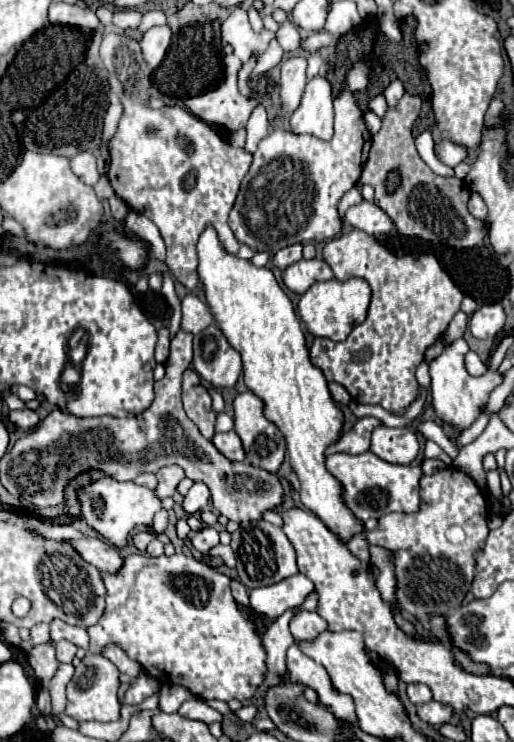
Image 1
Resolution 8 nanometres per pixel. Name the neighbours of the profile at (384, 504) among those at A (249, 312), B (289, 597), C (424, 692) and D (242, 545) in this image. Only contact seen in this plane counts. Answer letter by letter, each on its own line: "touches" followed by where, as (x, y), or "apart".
A: touches (341, 492)
B: apart
C: apart
D: apart

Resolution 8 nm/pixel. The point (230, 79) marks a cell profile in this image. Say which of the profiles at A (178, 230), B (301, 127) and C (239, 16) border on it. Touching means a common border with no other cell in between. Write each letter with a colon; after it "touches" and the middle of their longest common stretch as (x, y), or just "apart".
A: touches (197, 116)
B: apart
C: touches (233, 52)

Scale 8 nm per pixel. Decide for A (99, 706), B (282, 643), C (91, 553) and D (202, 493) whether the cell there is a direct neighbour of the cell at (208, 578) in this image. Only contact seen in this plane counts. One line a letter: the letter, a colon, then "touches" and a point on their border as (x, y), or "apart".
A: touches (93, 652)
B: touches (264, 663)
C: touches (118, 570)
D: apart

